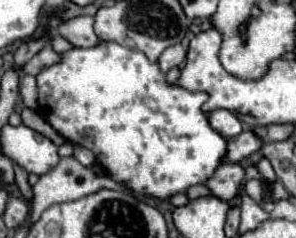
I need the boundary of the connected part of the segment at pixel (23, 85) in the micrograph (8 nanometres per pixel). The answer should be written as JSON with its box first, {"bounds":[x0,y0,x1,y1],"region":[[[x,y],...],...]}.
{"bounds":[20,75,38,109],"region":[[[24,75],[20,79],[20,95],[24,99],[24,105],[28,109],[36,109],[36,99],[38,99],[38,93],[36,93],[36,79],[32,75]]]}

